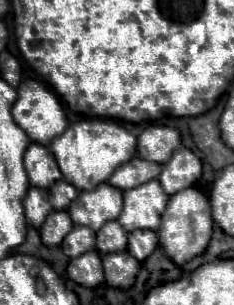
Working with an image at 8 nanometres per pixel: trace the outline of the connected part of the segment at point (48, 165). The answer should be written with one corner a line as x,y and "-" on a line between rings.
31,143
25,151
25,169
29,183
39,189
47,189
61,179
61,171
55,163
53,153
39,143

